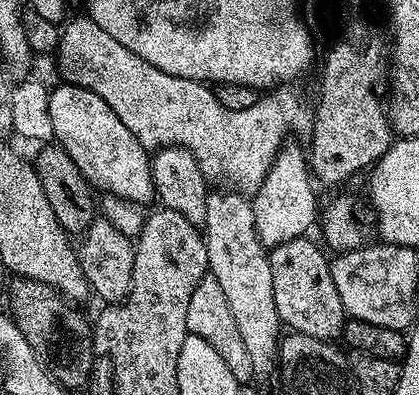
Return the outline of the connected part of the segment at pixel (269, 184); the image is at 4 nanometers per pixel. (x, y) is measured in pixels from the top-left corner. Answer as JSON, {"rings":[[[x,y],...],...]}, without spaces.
{"rings":[[[293,141],[283,143],[264,181],[252,195],[256,233],[263,247],[273,249],[284,245],[284,241],[303,238],[313,223],[315,226],[320,203],[314,200],[313,185],[307,152],[303,148],[301,151]]]}

